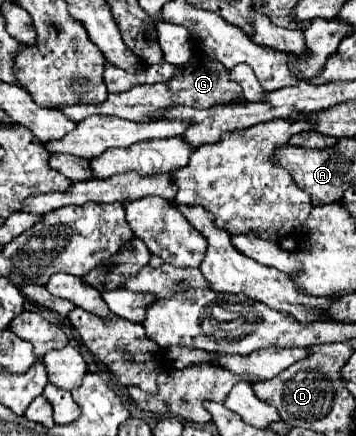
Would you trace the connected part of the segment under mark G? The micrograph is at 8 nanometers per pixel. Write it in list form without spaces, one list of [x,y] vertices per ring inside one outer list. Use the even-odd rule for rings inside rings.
[[[197,54],[179,68],[179,74],[161,84],[143,84],[143,86],[133,86],[125,94],[109,94],[105,102],[101,104],[73,104],[73,106],[61,106],[59,110],[71,118],[73,122],[79,122],[91,114],[105,114],[105,116],[119,116],[125,120],[135,120],[135,122],[145,122],[151,120],[151,112],[157,108],[169,108],[169,106],[193,106],[193,108],[211,108],[217,104],[227,104],[233,98],[241,96],[241,86],[229,78],[229,72],[225,66],[219,62],[207,60],[203,54]]]

